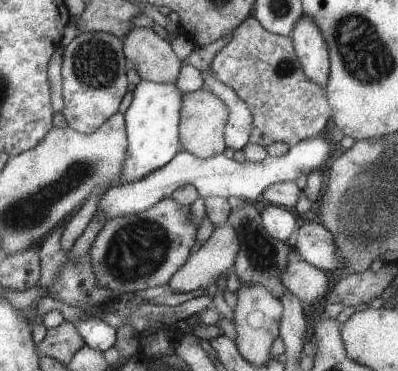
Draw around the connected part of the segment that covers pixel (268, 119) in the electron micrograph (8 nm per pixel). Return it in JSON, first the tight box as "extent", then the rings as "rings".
{"extent":[210,18,331,148],"rings":[[[247,18],[246,22],[242,22],[234,30],[232,40],[214,56],[210,69],[216,80],[231,88],[248,105],[252,114],[252,144],[266,148],[272,142],[284,142],[292,147],[298,142],[317,137],[330,120],[331,106],[326,102],[326,89],[318,86],[318,82],[314,82],[305,74],[291,36],[271,33],[257,18]]]}

